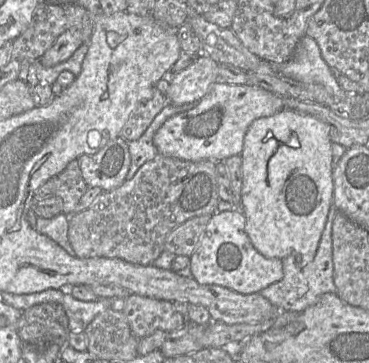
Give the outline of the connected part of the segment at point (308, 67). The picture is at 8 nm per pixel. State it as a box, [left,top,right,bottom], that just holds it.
[276,36,347,96]

